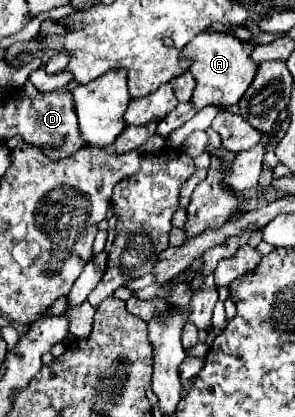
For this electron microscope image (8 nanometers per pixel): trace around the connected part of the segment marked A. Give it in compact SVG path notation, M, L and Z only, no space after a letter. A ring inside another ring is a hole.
M199 33L181 55L193 59L189 71L193 73L197 87L193 91L193 105L195 109L203 109L207 105L221 105L229 107L235 105L247 87L253 83L255 73L257 73L257 63L251 59L255 45L253 43L243 43L241 39L225 33Z

